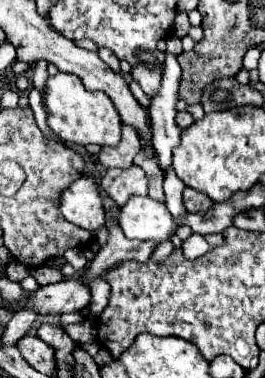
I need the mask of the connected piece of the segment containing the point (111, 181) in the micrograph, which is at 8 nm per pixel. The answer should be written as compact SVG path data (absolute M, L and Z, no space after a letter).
M137 165L127 169L107 169L101 187L121 207L131 195L147 195L147 177Z

